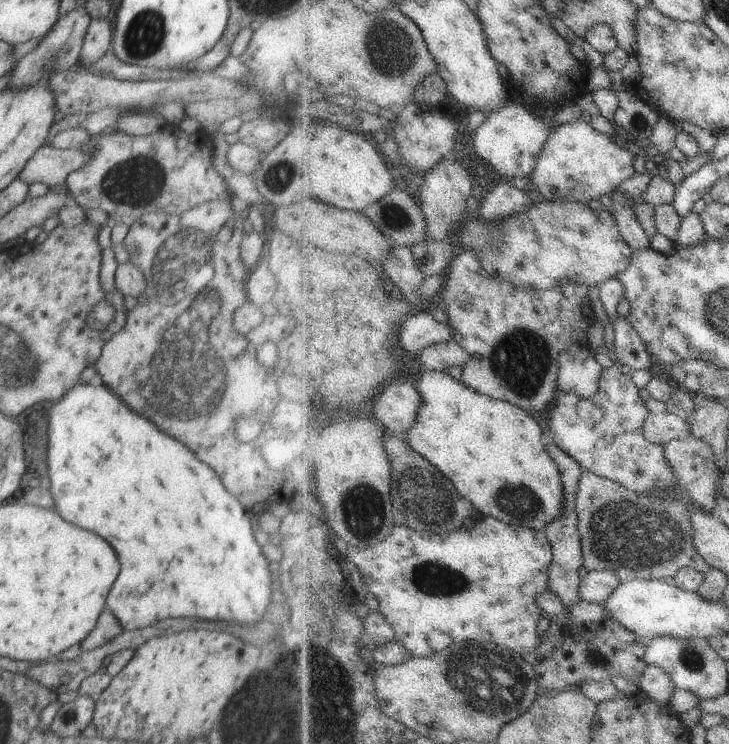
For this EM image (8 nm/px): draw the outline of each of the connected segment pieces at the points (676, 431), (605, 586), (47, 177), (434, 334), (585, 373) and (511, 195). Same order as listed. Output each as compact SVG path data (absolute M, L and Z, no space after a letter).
M672 412L651 413L648 417L645 434L650 442L667 445L676 439L692 436L694 423Z
M613 568L586 572L581 580L581 595L583 600L605 605L621 585L621 576Z
M46 142L25 162L16 179L27 185L42 182L49 188L56 184L66 185L68 174L85 165L94 151L94 148L57 149Z
M418 310L408 322L404 323L399 342L401 343L402 356L405 353L421 357L424 349L439 342L451 341L456 332L449 325L440 324L431 312Z
M589 350L562 353L559 392L575 392L585 399L596 396L604 369Z
M499 182L481 201L480 218L489 221L507 219L531 209L536 196L510 184Z

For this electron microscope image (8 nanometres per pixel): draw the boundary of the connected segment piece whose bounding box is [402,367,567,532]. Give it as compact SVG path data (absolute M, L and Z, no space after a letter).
M423 367L424 371L420 373L420 381L416 381L420 394L423 396L423 403L420 407L418 420L415 422L413 429L410 429L406 434L402 434L406 438L409 445L421 455L424 455L428 460L431 460L440 470L444 471L456 482L458 490L472 500L484 514L492 514L496 518L513 525L524 525L546 532L547 526L551 522L558 521L563 514L567 512L567 488L563 482L563 474L560 470L559 464L552 458L551 452L544 445L544 430L540 426L540 422L536 422L526 409L518 406L516 403L510 401L503 401L491 397L490 395L482 394L480 391L469 387L462 379L457 380L453 378L448 371L433 371Z

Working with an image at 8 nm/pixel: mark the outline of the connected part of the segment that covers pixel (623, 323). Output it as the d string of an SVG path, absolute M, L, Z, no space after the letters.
M621 316L614 323L614 326L616 336L614 354L620 364L626 364L626 366L631 366L635 370L652 372L651 353L636 327L628 319Z

